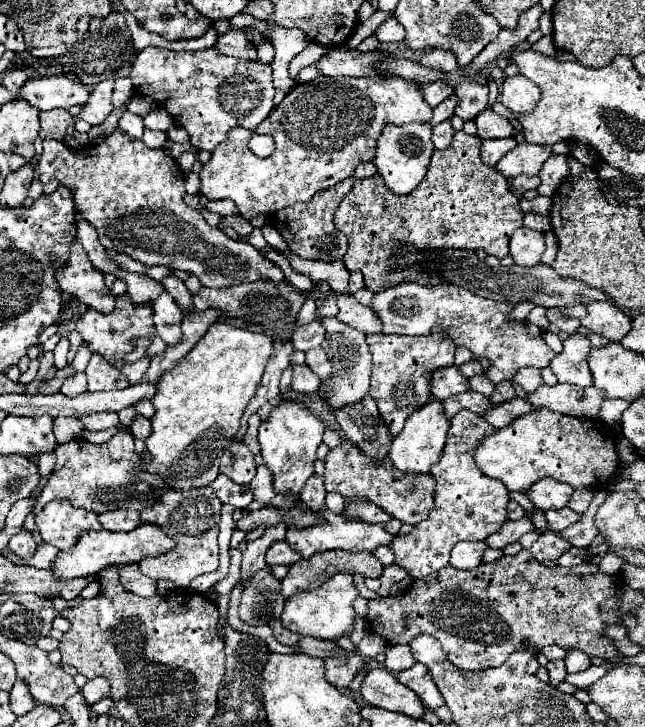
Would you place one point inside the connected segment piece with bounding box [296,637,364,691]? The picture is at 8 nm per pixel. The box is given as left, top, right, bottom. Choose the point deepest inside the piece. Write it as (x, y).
(342, 666)

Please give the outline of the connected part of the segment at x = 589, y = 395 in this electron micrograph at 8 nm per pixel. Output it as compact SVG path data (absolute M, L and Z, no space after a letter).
M542 385L534 393L530 393L528 401L558 413L594 419L592 413L596 413L604 397L600 397L600 393L596 393L594 387L582 389L576 385L554 385L554 387Z

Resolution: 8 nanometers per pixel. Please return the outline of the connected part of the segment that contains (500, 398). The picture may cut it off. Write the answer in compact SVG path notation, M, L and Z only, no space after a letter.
M510 381L498 383L496 389L494 389L494 393L490 395L490 399L492 399L496 405L498 405L498 403L506 403L506 401L510 401L510 399L514 399L514 397L516 397L516 391L514 391L514 387L512 387Z

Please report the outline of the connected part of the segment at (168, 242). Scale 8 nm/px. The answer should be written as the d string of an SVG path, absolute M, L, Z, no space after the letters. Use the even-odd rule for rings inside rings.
M120 129L102 143L82 149L70 149L64 141L44 139L38 179L42 185L48 181L66 185L72 191L76 211L98 231L98 241L106 249L126 253L148 267L164 265L188 271L210 289L284 277L282 269L256 247L246 241L232 241L222 229L210 227L196 209L184 203L184 175L164 149L148 149Z

